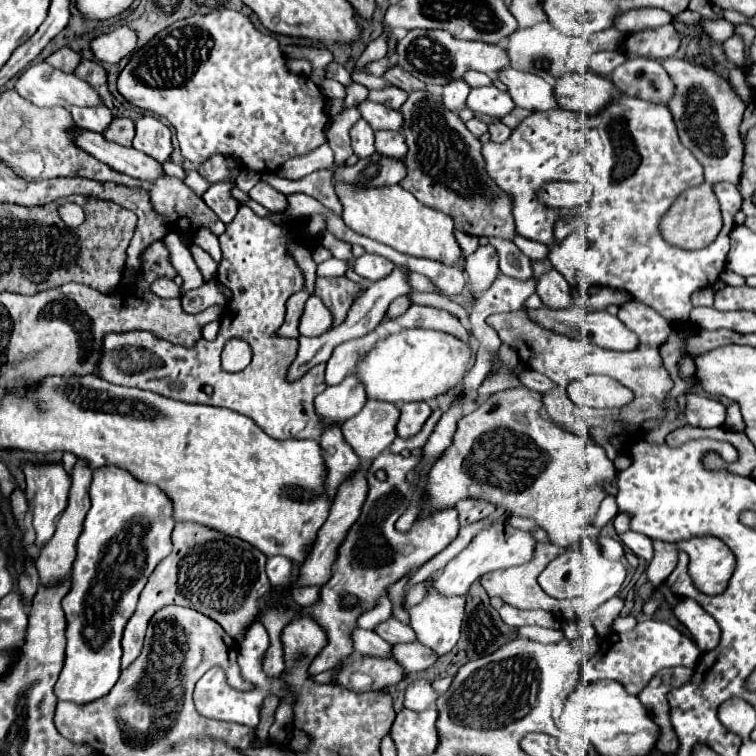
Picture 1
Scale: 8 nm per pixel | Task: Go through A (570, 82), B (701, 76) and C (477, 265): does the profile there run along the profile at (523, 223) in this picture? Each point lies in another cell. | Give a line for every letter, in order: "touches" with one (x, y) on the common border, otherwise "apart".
A: touches (587, 112)
B: touches (683, 144)
C: apart

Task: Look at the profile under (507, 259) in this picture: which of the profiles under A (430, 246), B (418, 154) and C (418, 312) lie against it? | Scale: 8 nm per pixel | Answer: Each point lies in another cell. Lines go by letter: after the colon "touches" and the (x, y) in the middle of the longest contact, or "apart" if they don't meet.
A: apart
B: touches (500, 237)
C: apart

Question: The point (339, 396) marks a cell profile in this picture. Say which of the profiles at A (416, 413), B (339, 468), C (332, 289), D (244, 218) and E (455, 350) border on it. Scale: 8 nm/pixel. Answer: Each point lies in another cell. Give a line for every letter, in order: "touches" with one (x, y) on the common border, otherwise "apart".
A: apart
B: touches (332, 423)
C: apart
D: touches (315, 407)
E: touches (363, 384)

